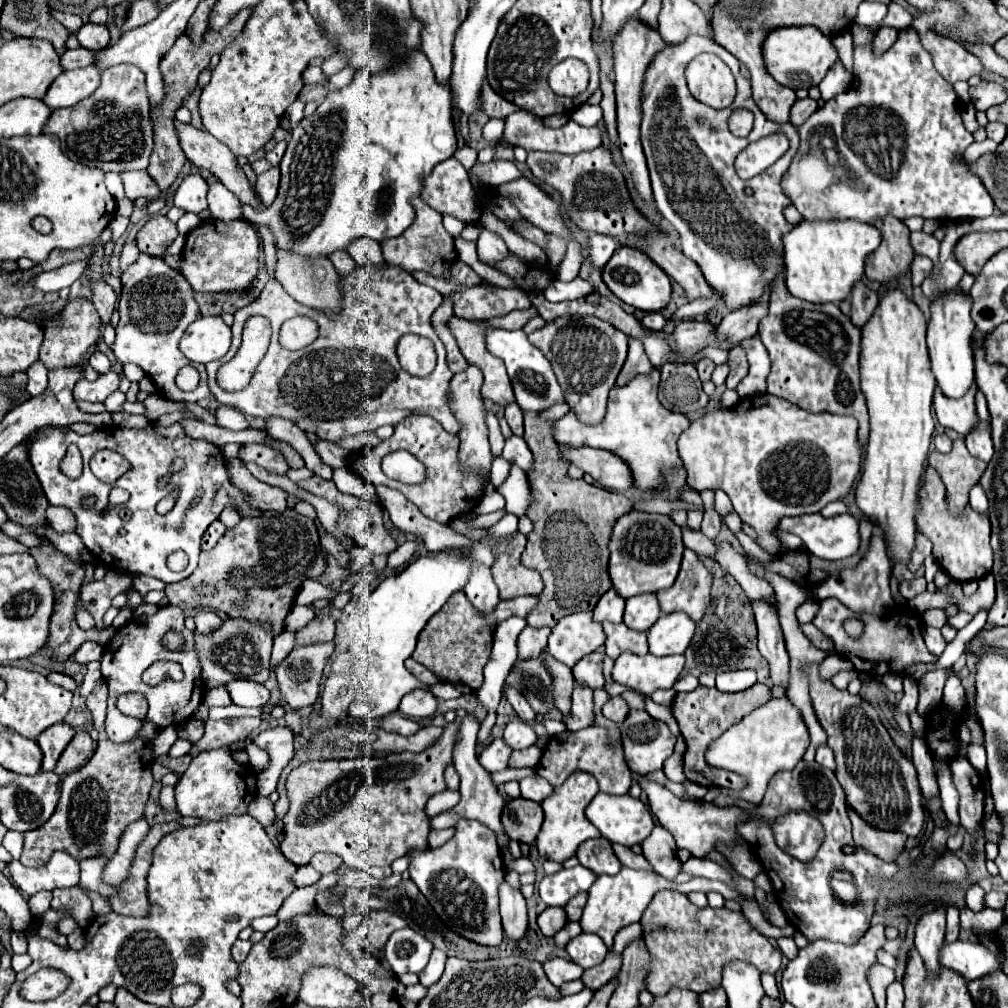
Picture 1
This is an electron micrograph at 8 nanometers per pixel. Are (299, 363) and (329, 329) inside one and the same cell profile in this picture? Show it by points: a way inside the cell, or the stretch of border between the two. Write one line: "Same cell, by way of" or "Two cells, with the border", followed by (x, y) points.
Same cell, by way of (310, 348), (329, 344)

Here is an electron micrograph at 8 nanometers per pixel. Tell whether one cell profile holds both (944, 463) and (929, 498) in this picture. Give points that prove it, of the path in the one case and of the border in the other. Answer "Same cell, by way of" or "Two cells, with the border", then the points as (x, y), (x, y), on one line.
Two cells, with the border (927, 465), (938, 471), (942, 482), (945, 484), (946, 504), (950, 515), (955, 517), (961, 516), (961, 513), (969, 505)

